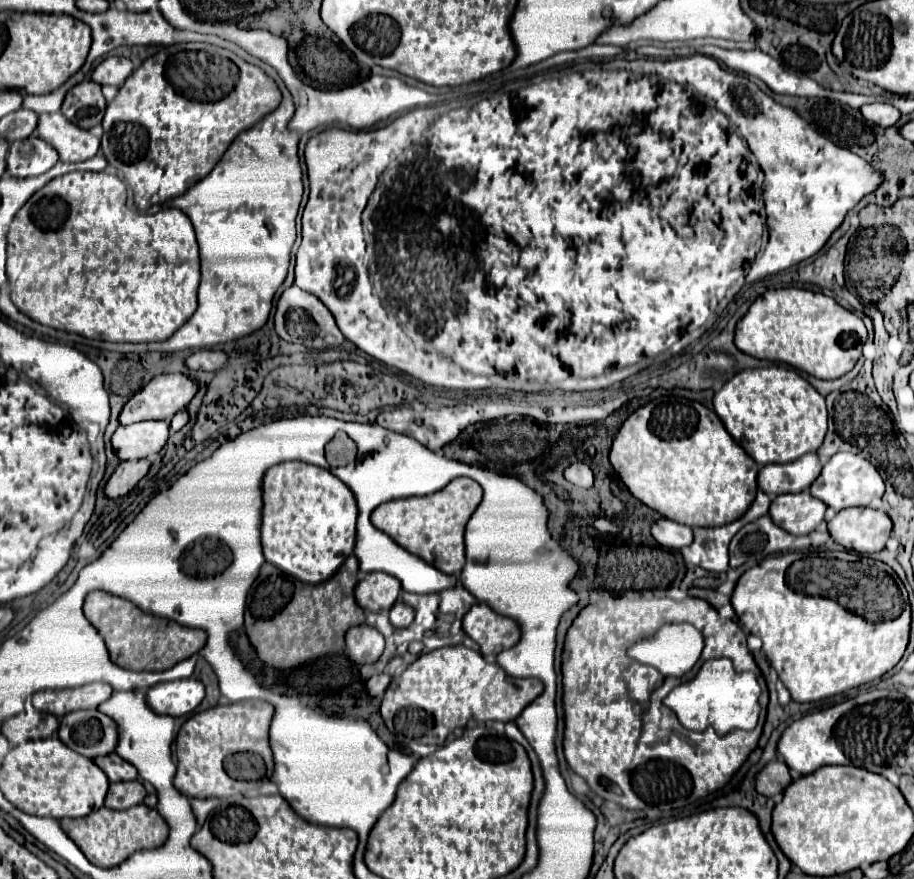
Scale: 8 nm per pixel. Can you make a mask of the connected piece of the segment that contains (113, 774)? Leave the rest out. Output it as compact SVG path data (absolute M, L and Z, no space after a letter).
M107 754L95 758L95 764L107 774L109 782L123 782L123 780L137 780L137 770L133 764L125 762L121 756Z

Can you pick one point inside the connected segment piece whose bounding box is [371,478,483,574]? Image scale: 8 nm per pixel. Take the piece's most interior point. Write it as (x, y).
(432, 526)

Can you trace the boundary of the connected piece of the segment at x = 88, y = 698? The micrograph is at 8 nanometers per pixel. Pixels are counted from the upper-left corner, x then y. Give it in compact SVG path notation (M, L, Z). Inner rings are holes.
M103 682L85 684L79 688L69 690L43 690L33 696L33 706L39 712L51 712L53 716L61 718L67 712L83 710L83 708L97 708L101 702L111 698L113 688Z

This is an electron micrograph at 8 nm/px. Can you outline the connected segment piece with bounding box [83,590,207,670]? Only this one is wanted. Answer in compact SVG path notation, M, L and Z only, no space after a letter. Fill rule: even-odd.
M89 592L83 606L85 618L97 628L107 644L111 660L127 670L167 670L177 662L197 654L207 640L205 630L187 628L169 618L159 618L141 610L141 630L139 630L139 608L119 596L109 592Z

